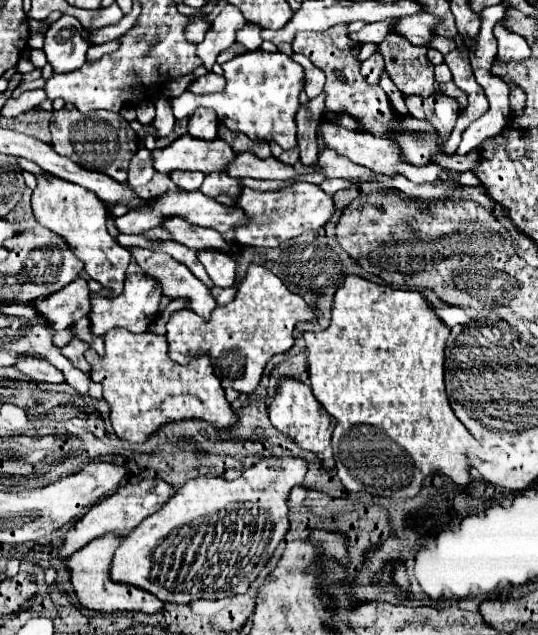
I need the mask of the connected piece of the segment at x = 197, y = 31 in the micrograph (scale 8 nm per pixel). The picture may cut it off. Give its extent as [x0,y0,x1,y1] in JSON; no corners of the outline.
[185,19,209,43]

